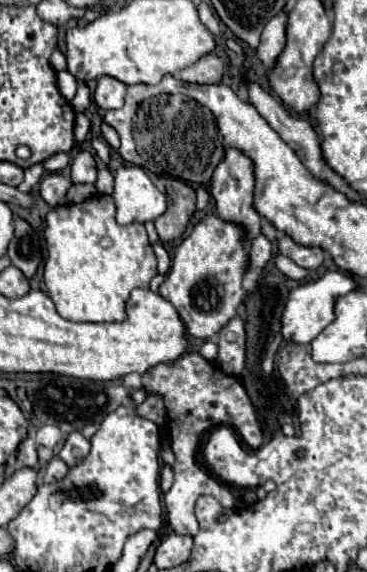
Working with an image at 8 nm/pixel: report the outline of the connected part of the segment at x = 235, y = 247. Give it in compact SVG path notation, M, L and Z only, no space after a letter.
M207 214L177 248L171 270L159 286L159 296L175 306L187 336L207 340L235 316L237 306L243 302L241 280L245 272L247 244L243 242L243 228Z

